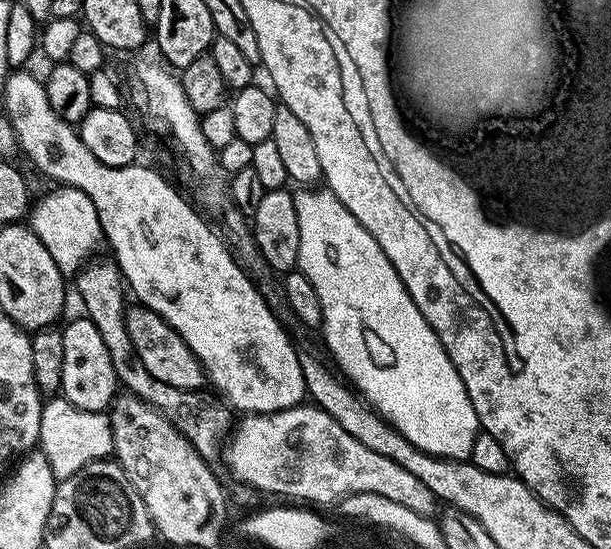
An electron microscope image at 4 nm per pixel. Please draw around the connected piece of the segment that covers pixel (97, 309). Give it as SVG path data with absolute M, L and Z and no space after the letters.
M99 260L88 261L74 274L73 280L80 299L87 301L85 315L94 323L97 331L101 331L101 339L105 339L105 347L109 347L109 359L113 359L116 382L122 388L124 385L127 388L124 390L128 394L137 396L145 403L162 411L205 459L212 459L211 457L217 456L218 453L220 456L233 429L232 410L210 392L169 387L169 383L161 383L161 379L153 379L153 375L145 371L145 363L141 363L141 355L137 355L137 347L133 347L133 339L129 339L129 331L125 327L127 305L125 300L123 301L123 293L125 294L123 275L119 272L119 267L114 260Z

